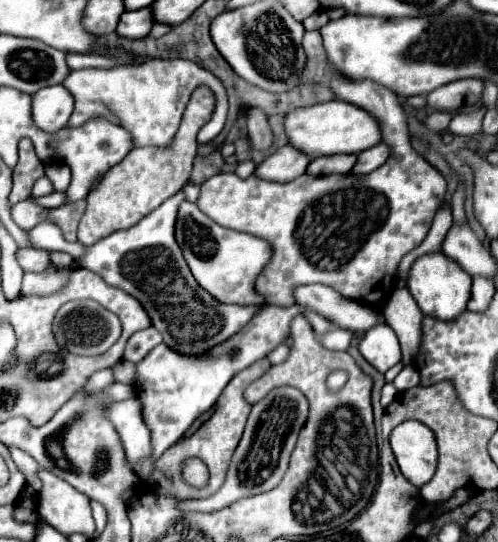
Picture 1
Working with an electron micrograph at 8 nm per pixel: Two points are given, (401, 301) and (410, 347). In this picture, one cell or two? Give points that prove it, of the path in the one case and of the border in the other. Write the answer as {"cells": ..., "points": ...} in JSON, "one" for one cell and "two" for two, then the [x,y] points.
{"cells":"one","points":[[405,325]]}

